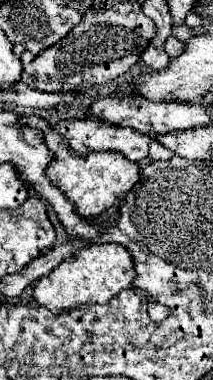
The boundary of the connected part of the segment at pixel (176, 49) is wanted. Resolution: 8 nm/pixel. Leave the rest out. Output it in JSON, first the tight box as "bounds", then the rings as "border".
{"bounds":[165,37,185,59],"border":[[[167,37],[167,41],[165,41],[165,53],[167,53],[171,59],[179,57],[183,51],[185,51],[185,45],[183,45],[179,39]]]}

